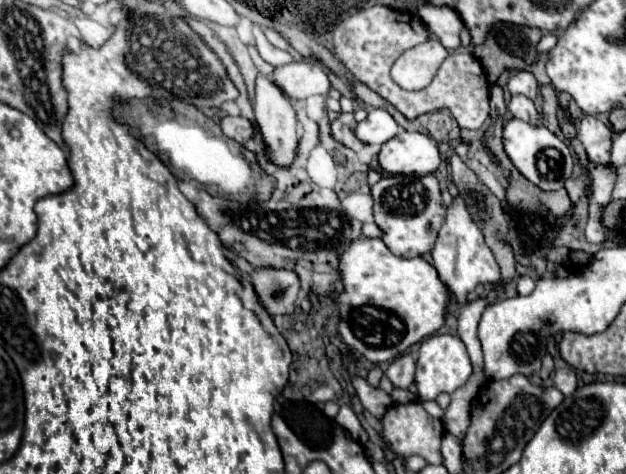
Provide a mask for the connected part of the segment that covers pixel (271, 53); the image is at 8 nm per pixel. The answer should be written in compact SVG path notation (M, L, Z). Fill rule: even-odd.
M262 30L256 32L256 50L260 52L262 60L266 60L266 62L272 64L272 66L284 66L284 64L290 64L290 62L292 62L292 56L290 56L288 52L284 52L284 50L274 48L274 46L266 40L266 36L264 36Z

